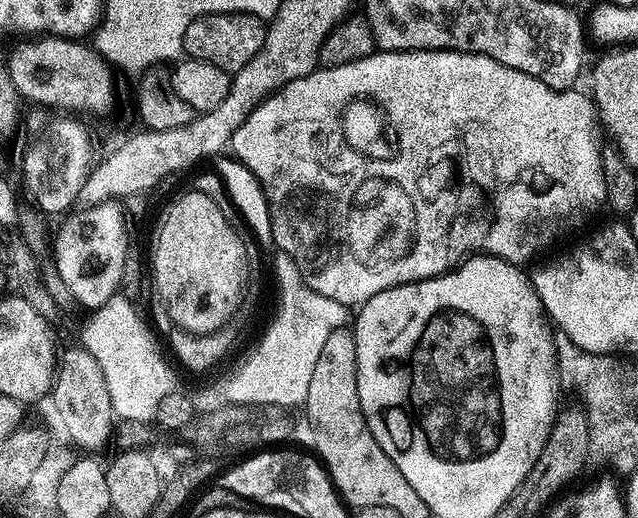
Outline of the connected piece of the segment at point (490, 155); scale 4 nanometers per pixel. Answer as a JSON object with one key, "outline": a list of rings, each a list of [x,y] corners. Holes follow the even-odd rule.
{"outline":[[[378,51],[367,56],[367,61],[356,59],[347,65],[338,67],[321,67],[312,71],[310,75],[299,77],[291,81],[285,87],[269,95],[255,108],[249,116],[239,125],[239,129],[233,134],[231,151],[235,158],[246,166],[261,183],[265,191],[266,201],[269,203],[270,223],[273,226],[273,244],[280,254],[291,257],[303,277],[303,281],[315,293],[323,293],[323,297],[331,297],[331,301],[339,301],[350,309],[360,308],[375,293],[383,293],[383,289],[398,287],[404,283],[417,283],[420,279],[434,279],[436,275],[443,275],[452,271],[470,253],[484,253],[494,255],[508,263],[525,265],[528,259],[536,257],[540,251],[548,249],[552,243],[560,241],[564,235],[572,233],[576,227],[581,227],[597,210],[605,207],[605,182],[603,181],[603,165],[601,153],[603,150],[603,131],[599,126],[597,109],[588,94],[585,95],[578,89],[556,91],[547,85],[536,75],[528,75],[519,69],[511,69],[499,61],[495,61],[486,55],[472,55],[469,51]],[[357,91],[371,91],[379,95],[379,99],[387,105],[387,109],[393,113],[393,119],[397,123],[405,123],[399,127],[411,125],[411,109],[423,109],[423,97],[445,97],[445,99],[457,99],[461,107],[467,107],[467,115],[487,119],[489,123],[489,141],[485,143],[491,149],[473,149],[473,171],[471,175],[471,187],[405,187],[405,175],[391,175],[391,153],[397,151],[397,155],[403,155],[401,151],[401,137],[399,133],[391,133],[387,129],[381,129],[377,119],[377,135],[359,139],[359,143],[353,143],[351,131],[349,131],[349,111],[351,111],[351,95]]]}

